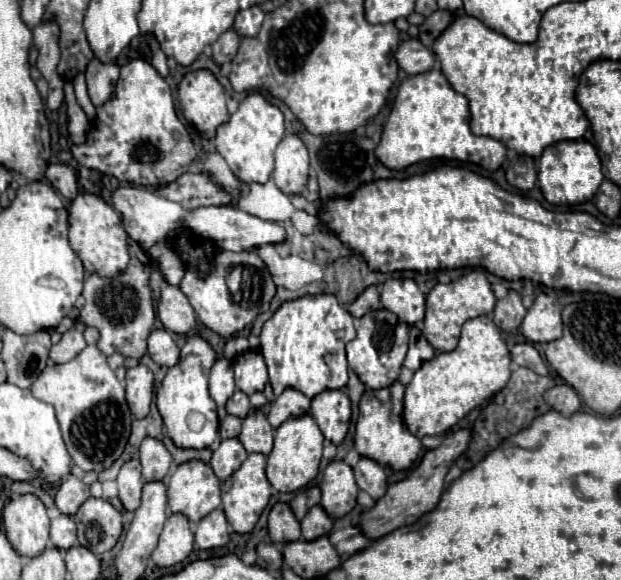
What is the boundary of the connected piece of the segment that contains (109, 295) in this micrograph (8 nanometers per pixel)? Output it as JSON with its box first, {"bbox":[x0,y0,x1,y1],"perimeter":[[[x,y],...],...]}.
{"bbox":[79,240,155,360],"perimeter":[[[133,240],[129,242],[129,256],[131,262],[127,270],[115,278],[101,278],[97,274],[87,276],[83,288],[85,306],[81,308],[79,320],[85,326],[93,326],[101,332],[97,346],[103,354],[109,356],[113,352],[119,352],[123,356],[131,356],[139,360],[147,352],[147,336],[155,322],[155,310],[153,310],[153,298],[149,286],[151,260],[143,252],[143,248]]]}

